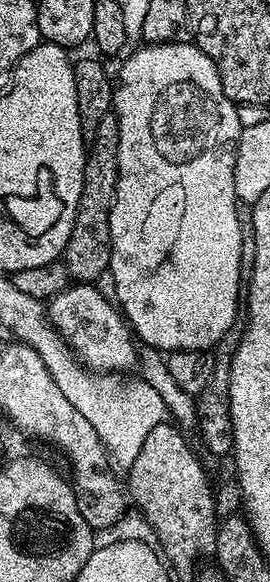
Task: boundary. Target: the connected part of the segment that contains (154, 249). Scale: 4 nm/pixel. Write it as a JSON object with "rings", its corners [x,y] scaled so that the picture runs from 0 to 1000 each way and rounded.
{"rings":[[[633,72],[622,76],[541,76],[511,82],[467,105],[452,110],[437,131],[430,124],[433,144],[422,155],[422,175],[415,180],[419,198],[437,201],[437,222],[444,223],[444,265],[437,266],[437,311],[430,313],[430,340],[415,347],[415,361],[407,363],[407,459],[400,471],[422,479],[419,514],[430,517],[433,527],[467,546],[467,555],[481,558],[500,579],[544,598],[581,598],[604,608],[637,605],[759,605],[789,600],[815,588],[815,581],[830,581],[830,574],[844,574],[844,567],[885,548],[881,545],[881,493],[904,488],[904,462],[889,457],[889,443],[896,442],[896,411],[889,409],[889,381],[881,380],[881,352],[889,349],[874,333],[874,320],[867,318],[867,287],[874,285],[874,251],[881,239],[896,229],[900,218],[881,201],[881,187],[867,174],[844,168],[844,162],[830,162],[830,148],[815,148],[815,127],[800,120],[800,113],[785,107],[785,100],[770,100],[770,93],[756,93],[737,86],[730,76],[693,72],[693,76],[659,76],[663,72]]]}

